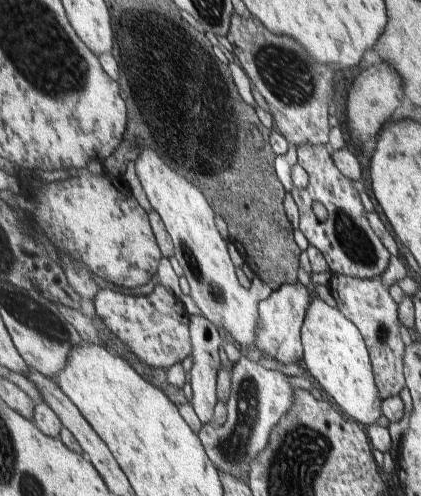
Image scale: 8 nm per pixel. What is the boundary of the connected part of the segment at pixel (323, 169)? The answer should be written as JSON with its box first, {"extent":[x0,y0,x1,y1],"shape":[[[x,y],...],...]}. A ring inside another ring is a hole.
{"extent":[290,144,392,280],"shape":[[[307,144],[297,148],[298,163],[310,177],[306,188],[290,188],[300,209],[300,231],[309,245],[318,247],[326,255],[333,273],[372,280],[379,278],[385,273],[392,253],[373,229],[353,179],[337,167],[332,155],[323,145]],[[313,201],[320,202],[326,208],[328,218],[325,221],[319,221],[315,213],[311,213]]]}

